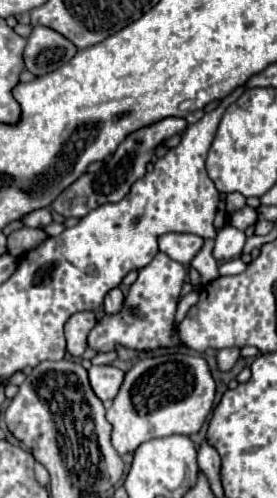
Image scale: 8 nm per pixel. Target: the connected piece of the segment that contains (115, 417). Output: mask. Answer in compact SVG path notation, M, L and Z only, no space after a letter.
M164 354L156 358L144 358L132 366L130 372L126 372L124 384L114 398L114 404L108 408L106 418L112 422L112 442L118 454L128 454L134 452L142 442L152 440L152 438L162 438L170 434L196 434L202 424L206 422L206 416L212 410L214 402L214 392L216 384L210 374L210 368L204 358L200 356L188 356L188 354Z

